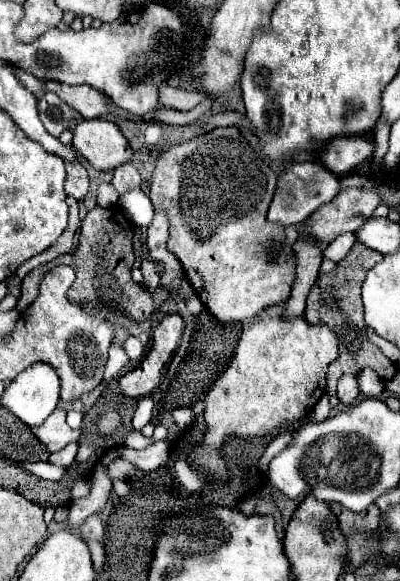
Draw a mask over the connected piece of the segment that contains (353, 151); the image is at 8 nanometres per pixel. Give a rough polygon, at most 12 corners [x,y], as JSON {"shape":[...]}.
{"shape":[[339,137],[327,143],[321,161],[347,173],[375,151],[375,141]]}

